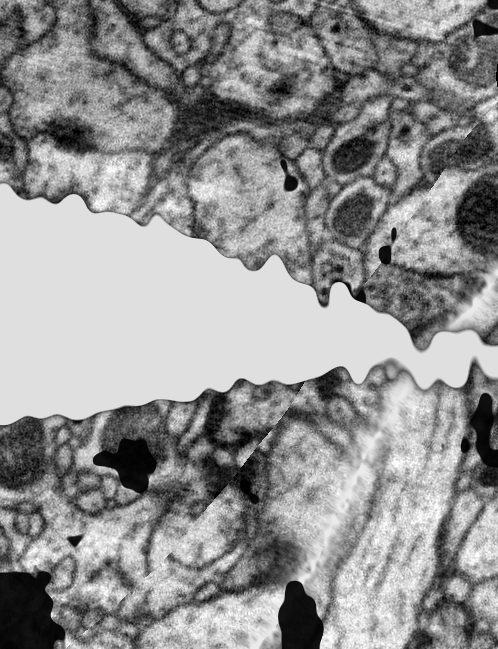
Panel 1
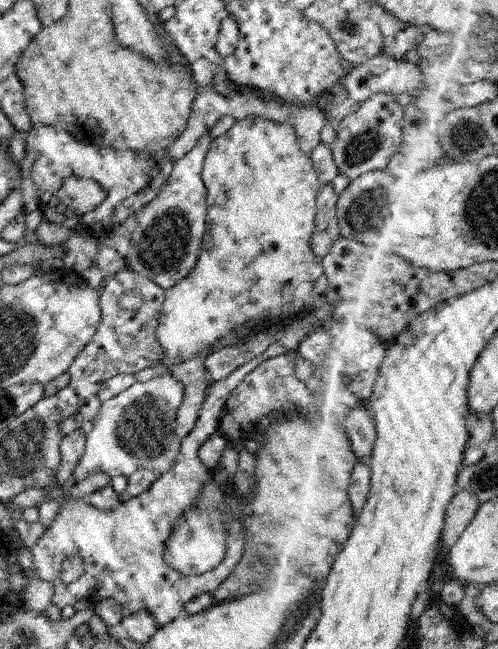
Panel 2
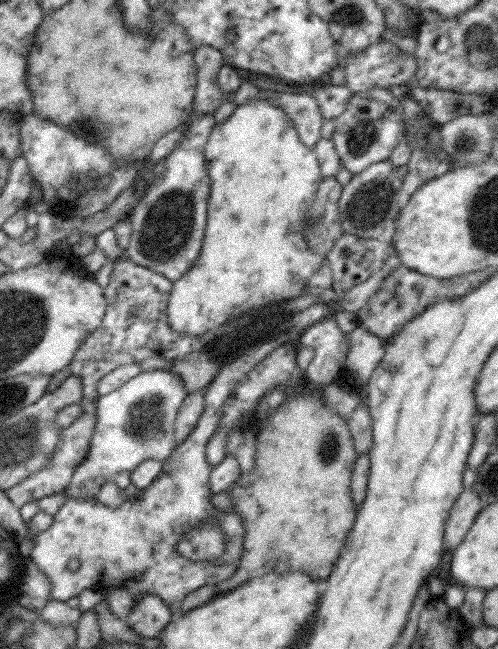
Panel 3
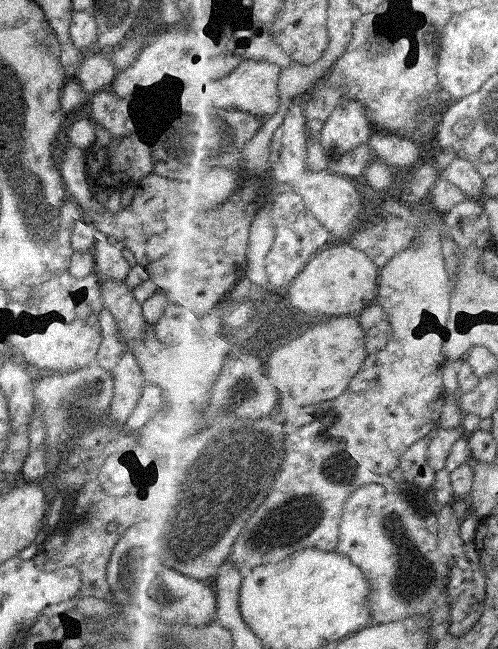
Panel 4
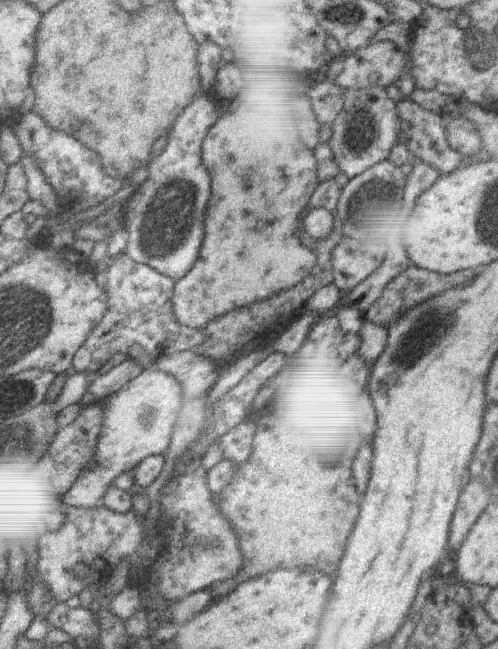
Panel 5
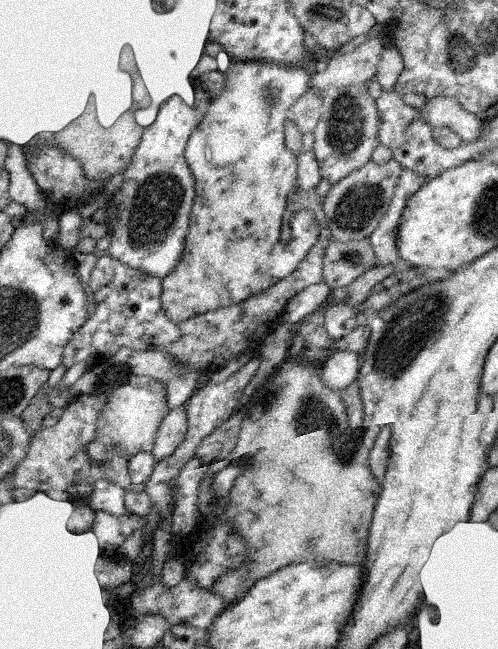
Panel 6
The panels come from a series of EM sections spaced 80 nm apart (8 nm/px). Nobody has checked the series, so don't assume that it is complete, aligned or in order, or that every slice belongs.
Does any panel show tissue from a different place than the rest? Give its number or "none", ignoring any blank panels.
4

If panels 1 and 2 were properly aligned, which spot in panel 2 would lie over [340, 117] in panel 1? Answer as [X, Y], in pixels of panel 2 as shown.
[350, 109]

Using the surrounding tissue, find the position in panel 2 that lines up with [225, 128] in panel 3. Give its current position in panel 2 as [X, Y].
[222, 136]

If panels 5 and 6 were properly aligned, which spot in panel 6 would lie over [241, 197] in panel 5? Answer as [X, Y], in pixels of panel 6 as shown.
[226, 199]

